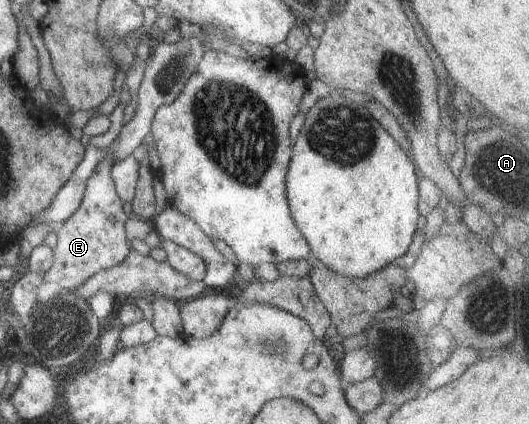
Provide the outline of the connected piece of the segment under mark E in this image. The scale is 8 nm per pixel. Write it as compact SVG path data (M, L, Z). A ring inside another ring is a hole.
M110 153L96 165L96 171L86 181L80 207L67 221L58 225L55 231L58 243L53 249L53 265L43 276L44 283L56 283L63 291L76 291L94 274L123 263L131 253L125 229L130 215L124 212L124 202L117 195L111 177L115 163L116 159Z

